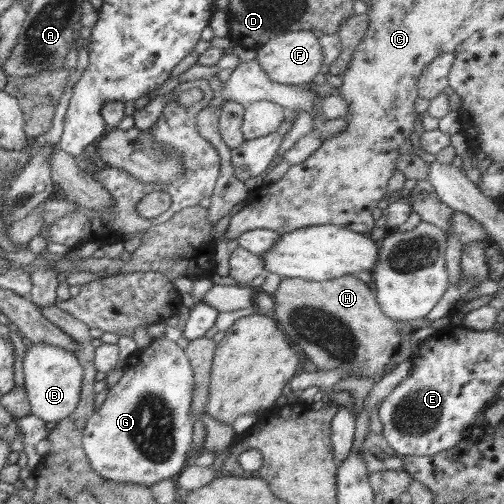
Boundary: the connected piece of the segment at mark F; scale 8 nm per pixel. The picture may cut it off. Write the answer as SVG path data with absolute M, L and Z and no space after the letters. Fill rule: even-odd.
M307 30L272 36L256 48L255 59L272 82L288 85L304 85L313 82L324 63L324 54L319 39Z

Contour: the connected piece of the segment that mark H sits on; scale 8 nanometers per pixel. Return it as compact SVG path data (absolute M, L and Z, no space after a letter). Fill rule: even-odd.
M346 274L322 282L282 278L272 298L276 312L273 318L278 326L284 331L288 341L303 355L308 356L318 370L348 370L346 377L372 378L377 383L388 372L392 372L400 362L413 356L414 352L409 341L414 332L412 325L387 318L378 307L375 293L355 275Z

